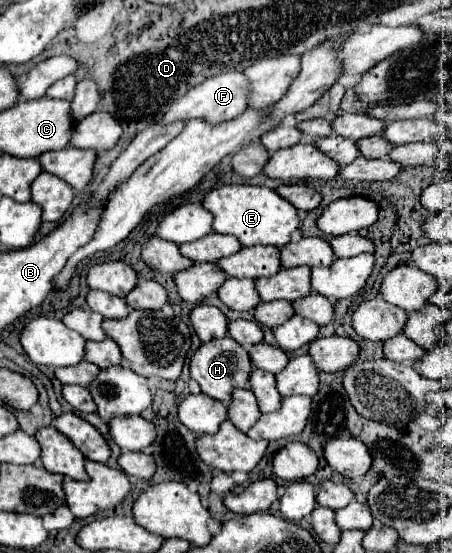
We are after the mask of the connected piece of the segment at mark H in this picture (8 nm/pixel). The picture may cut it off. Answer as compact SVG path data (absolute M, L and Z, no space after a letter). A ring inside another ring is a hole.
M224 336L224 338L214 338L210 342L204 342L194 356L190 358L190 374L192 378L200 384L202 394L216 398L220 402L230 402L232 400L232 392L236 388L244 388L250 390L250 372L252 372L252 362L250 356L246 352L246 348L242 348L234 338Z

